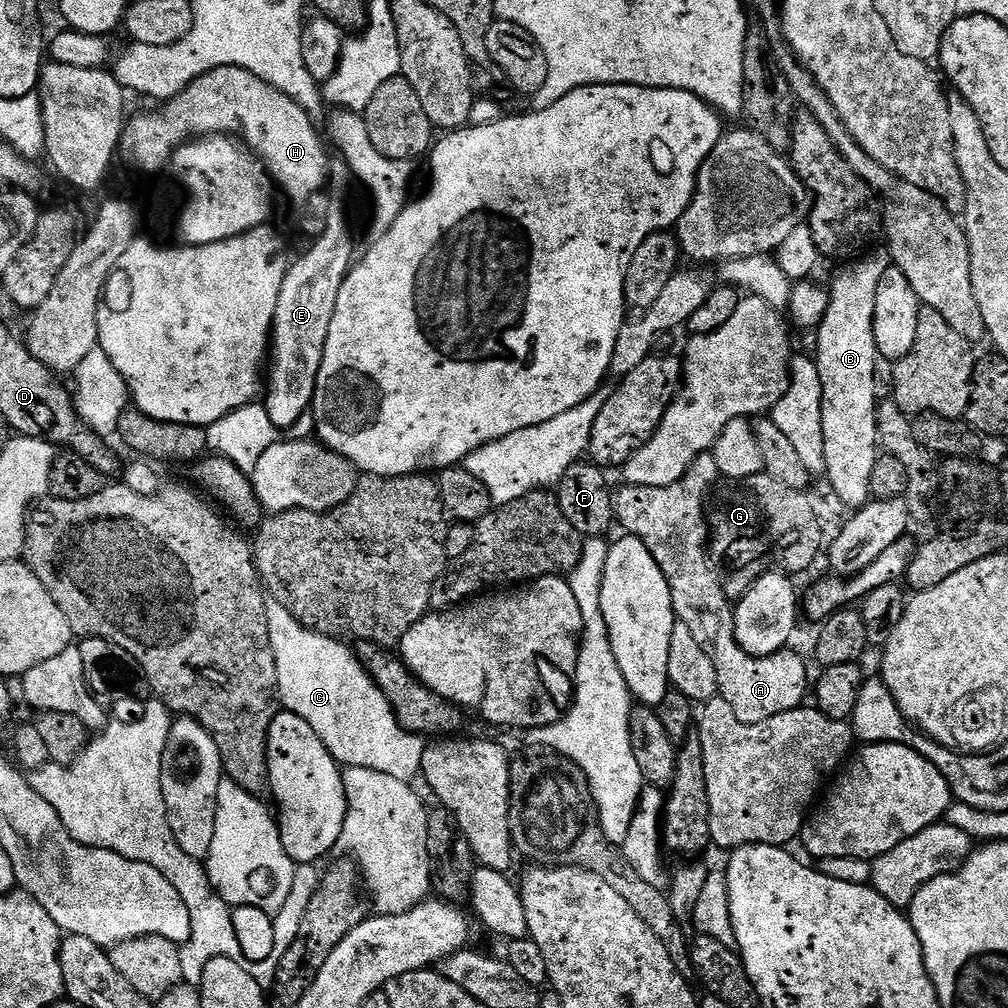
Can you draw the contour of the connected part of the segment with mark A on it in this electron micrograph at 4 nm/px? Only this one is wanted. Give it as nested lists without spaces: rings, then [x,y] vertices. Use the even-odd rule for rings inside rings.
[[[703,452],[690,466],[690,470],[674,486],[624,486],[614,496],[614,516],[625,533],[637,536],[643,542],[654,561],[665,575],[669,583],[670,598],[673,599],[675,619],[690,629],[690,634],[698,641],[698,646],[714,662],[714,670],[718,674],[718,695],[730,702],[730,710],[738,718],[738,722],[757,724],[766,722],[766,718],[774,718],[778,714],[786,714],[790,710],[801,707],[805,703],[804,695],[810,692],[810,676],[804,660],[793,650],[781,650],[769,656],[751,656],[738,646],[734,634],[734,604],[724,593],[720,583],[720,573],[716,571],[709,552],[710,525],[706,519],[706,496],[704,491],[708,484],[715,485],[721,479],[718,462],[714,462],[711,452]]]

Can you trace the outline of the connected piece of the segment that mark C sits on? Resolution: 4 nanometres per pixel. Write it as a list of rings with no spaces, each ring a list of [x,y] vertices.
[[[266,599],[266,618],[270,630],[270,646],[274,650],[278,666],[281,705],[287,711],[298,714],[298,718],[306,718],[306,722],[310,722],[310,726],[320,736],[321,742],[328,747],[328,753],[344,768],[382,770],[390,774],[390,778],[415,781],[415,776],[417,779],[421,775],[425,737],[415,732],[407,732],[400,725],[391,702],[372,681],[372,675],[358,659],[357,653],[353,649],[351,652],[344,645],[347,643],[341,642],[335,636],[324,636],[321,632],[312,632],[309,628],[302,627],[283,599]]]

